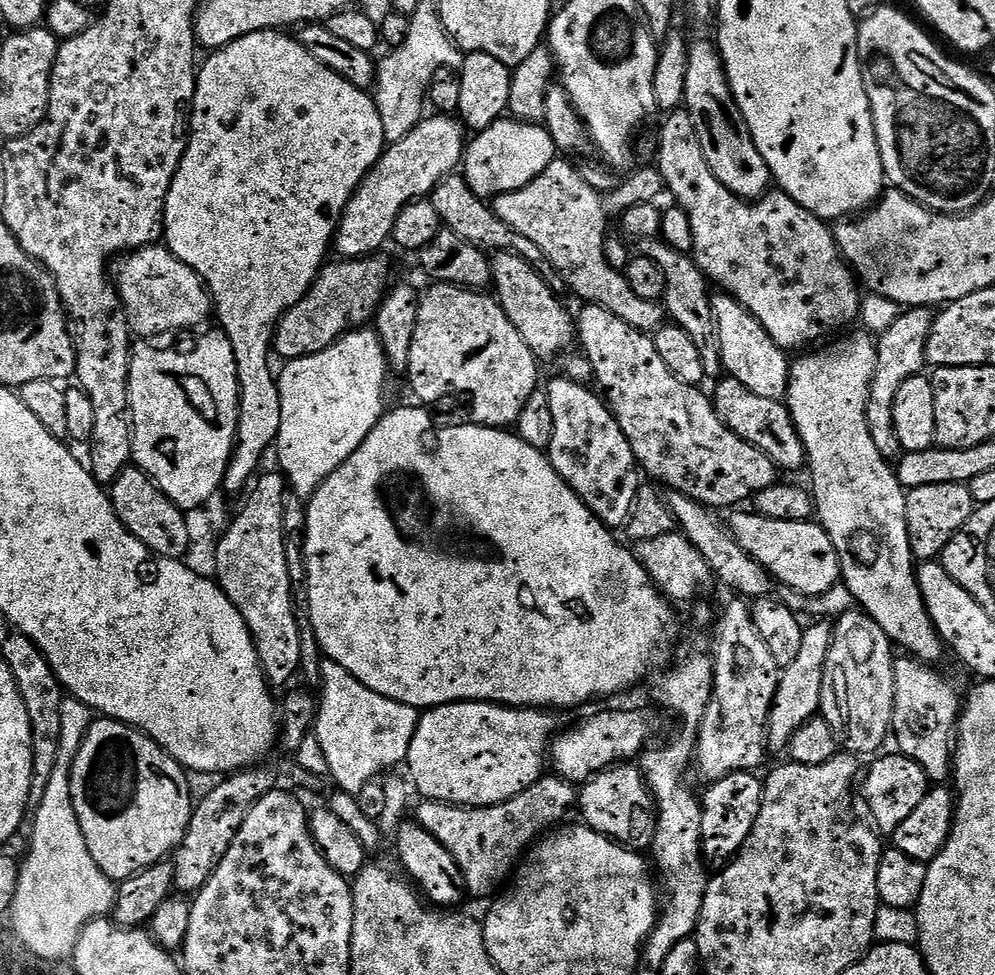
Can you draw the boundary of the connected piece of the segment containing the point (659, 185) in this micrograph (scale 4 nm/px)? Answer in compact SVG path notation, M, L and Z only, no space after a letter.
M568 158L552 160L546 171L538 174L538 178L534 178L534 182L530 182L522 190L514 190L495 197L491 201L494 214L502 222L506 222L506 226L518 230L518 234L522 234L522 238L530 238L530 242L538 242L538 250L542 250L542 254L550 261L552 269L561 276L565 285L569 289L572 287L573 294L581 296L581 301L602 306L606 310L610 310L610 314L618 314L618 318L622 318L622 322L626 322L626 326L634 326L634 330L649 334L655 333L656 329L663 328L666 323L663 303L655 300L643 300L638 298L638 294L634 294L634 290L630 290L627 275L614 270L614 266L610 266L610 262L606 262L604 242L610 235L608 208L610 211L620 214L630 206L650 204L659 201L660 195L662 197L665 195L666 189L660 169L652 166L652 168L642 169L641 172L633 171L631 173L633 176L617 192L609 194L607 204L603 194L598 189L592 188L591 182L571 163L575 164Z

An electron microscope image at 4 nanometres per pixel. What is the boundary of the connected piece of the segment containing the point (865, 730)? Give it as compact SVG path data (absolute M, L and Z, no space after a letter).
M853 610L835 617L832 624L830 654L826 654L826 666L822 678L822 698L819 715L834 730L836 743L843 751L851 752L857 758L871 757L879 753L884 739L889 739L894 714L894 645L888 635L863 610Z

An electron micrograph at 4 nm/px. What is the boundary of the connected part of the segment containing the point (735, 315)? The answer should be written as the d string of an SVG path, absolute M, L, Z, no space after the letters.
M713 295L712 309L716 311L716 325L724 372L731 379L742 382L746 390L754 390L754 394L758 394L761 398L784 400L788 394L789 353L777 346L774 338L766 334L762 322L758 322L758 318L754 318L754 314L747 312L733 296Z

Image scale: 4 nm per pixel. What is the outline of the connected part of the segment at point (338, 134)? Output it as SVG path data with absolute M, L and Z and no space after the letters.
M283 31L246 34L246 38L238 38L238 42L230 42L225 48L215 49L209 55L212 57L205 64L203 61L199 65L196 78L196 97L190 105L188 149L178 166L174 182L168 187L168 197L164 207L163 243L204 281L208 294L212 297L215 319L220 319L221 325L219 324L219 327L226 339L232 343L234 358L238 366L240 409L238 410L238 426L236 427L236 446L232 449L232 461L228 463L222 485L225 493L227 491L242 491L241 493L243 493L253 483L257 473L261 471L260 459L267 452L269 455L270 449L275 445L276 435L282 423L282 398L279 396L279 386L274 370L272 374L276 325L312 288L312 283L315 282L316 277L320 274L320 269L326 263L324 255L327 254L328 248L330 252L333 247L336 229L340 226L340 219L350 198L355 194L356 187L366 178L366 174L380 160L386 147L382 118L378 114L375 99L365 89L346 82L346 78L334 74L334 70L322 66L322 62L318 62L318 58L314 58L314 54L310 54L310 50L306 50L300 45L299 39L292 37L291 40L288 36L291 35L285 34Z

